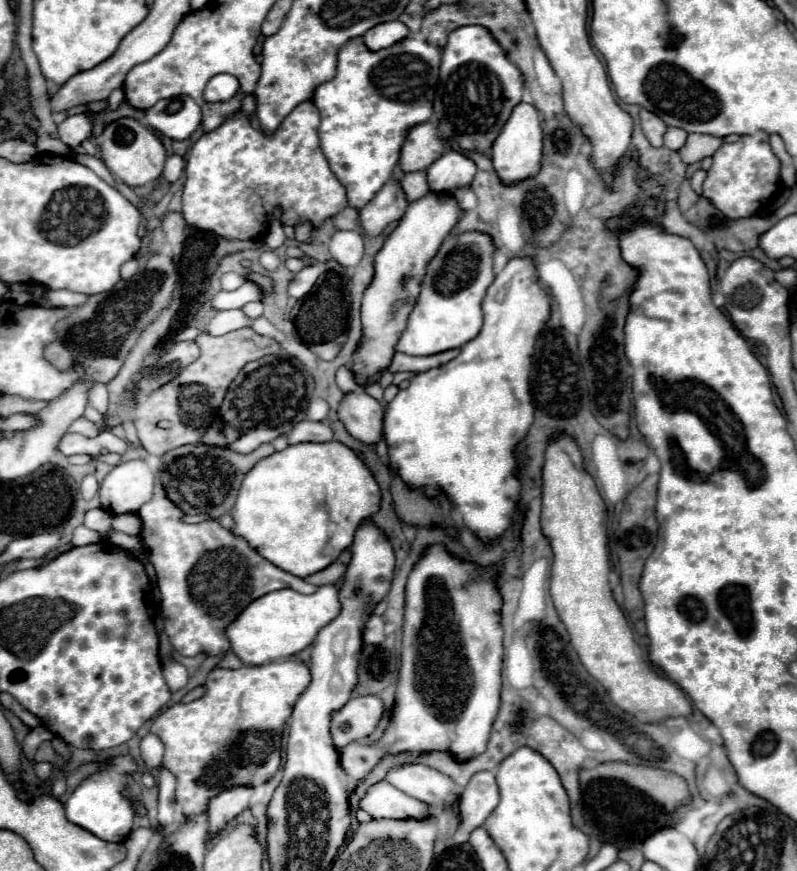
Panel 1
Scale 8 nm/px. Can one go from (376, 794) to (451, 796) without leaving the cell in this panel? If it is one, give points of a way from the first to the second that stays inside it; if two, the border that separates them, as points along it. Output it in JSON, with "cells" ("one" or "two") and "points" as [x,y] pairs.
{"cells":"two","points":[[385,780],[408,796],[423,801],[423,803],[436,808],[438,811]]}

